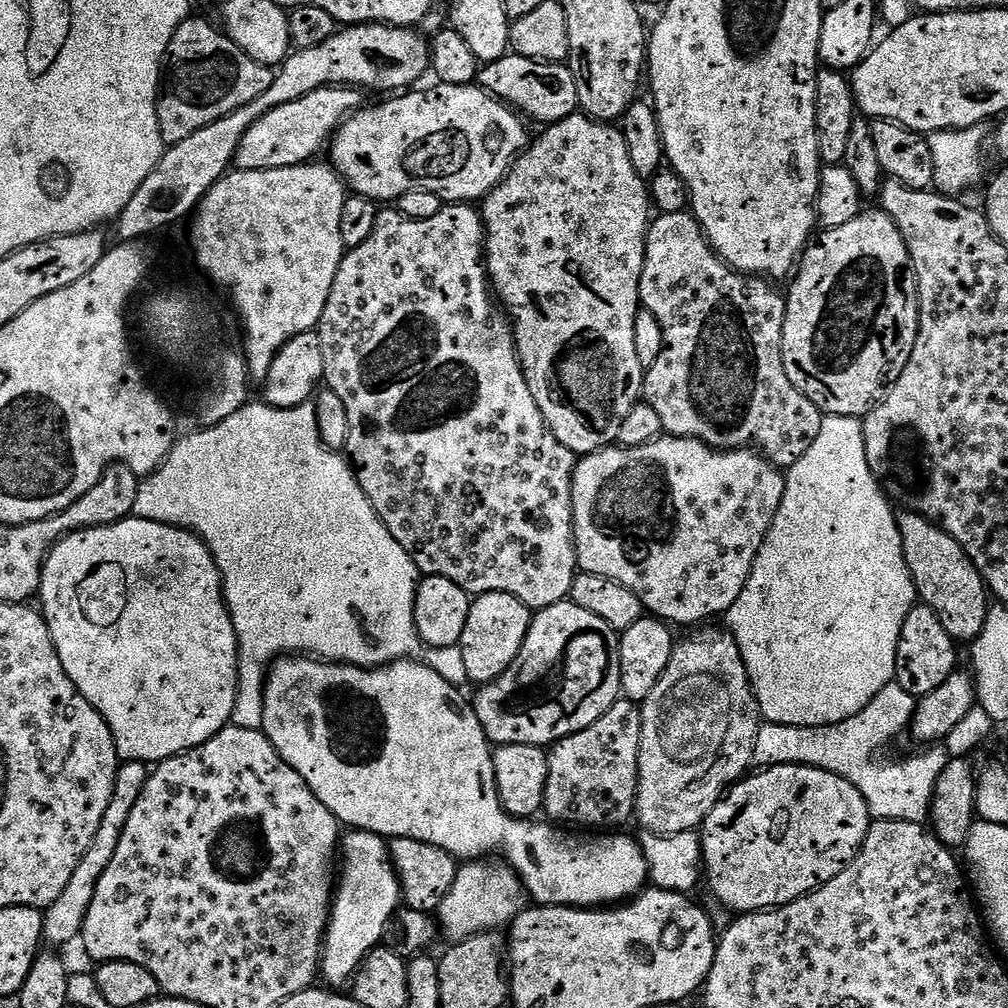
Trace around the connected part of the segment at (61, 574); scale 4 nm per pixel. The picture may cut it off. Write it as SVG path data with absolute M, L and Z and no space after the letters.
M137 518L120 520L110 526L72 532L59 540L46 558L40 579L38 600L44 603L42 615L44 621L48 623L50 638L54 638L58 658L62 658L62 666L66 674L70 674L70 682L78 686L82 698L86 698L86 702L90 702L90 706L94 706L110 726L110 734L114 738L114 746L121 761L155 766L161 760L181 756L191 748L202 746L207 740L217 736L223 728L229 727L232 711L236 705L236 695L240 689L238 638L234 630L234 622L228 613L228 603L224 601L223 578L219 568L211 550L194 532L162 522Z

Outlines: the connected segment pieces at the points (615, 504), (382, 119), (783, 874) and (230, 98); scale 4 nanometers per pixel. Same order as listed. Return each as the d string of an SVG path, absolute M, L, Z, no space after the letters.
M661 434L655 440L638 446L609 446L600 452L581 456L572 472L572 541L576 543L576 563L579 571L602 574L602 578L610 578L626 586L626 590L633 592L651 615L672 626L700 626L703 625L700 624L703 620L708 620L711 616L723 617L730 610L730 606L738 602L738 594L742 594L750 578L750 570L758 558L758 550L778 514L778 506L782 506L785 479L785 473L781 469L751 447L721 450L689 436Z
M436 82L433 85L433 88L428 88L425 92L408 90L403 94L393 95L391 98L385 99L388 100L385 104L376 104L373 108L368 108L369 106L361 107L360 111L353 112L340 125L340 129L336 131L335 136L330 141L330 153L332 152L330 164L355 195L365 196L377 202L383 202L383 200L395 202L400 199L402 194L410 194L410 190L430 190L430 194L438 194L438 198L442 202L480 202L504 181L504 175L512 169L512 163L516 161L516 157L530 143L530 135L528 136L527 130L524 129L525 121L508 105L503 104L500 100L495 100L491 94L476 84L450 86L449 84Z
M783 764L782 766L753 771L733 784L728 789L724 799L717 802L714 810L710 810L710 814L704 820L700 845L704 851L702 872L706 877L706 884L709 884L712 887L713 894L726 907L733 908L733 913L736 914L765 912L767 908L781 908L806 894L818 891L823 884L830 882L830 878L838 878L838 874L842 874L842 870L846 870L846 866L850 866L850 862L854 862L854 858L860 852L864 840L868 837L873 819L864 795L853 784L846 782L846 778L842 778L833 772L827 772L821 768L811 768L809 764Z
M189 18L174 30L162 91L156 101L158 126L165 145L190 138L194 130L218 122L218 118L238 110L238 106L246 106L246 102L254 102L258 94L270 90L273 69L247 56L217 25L216 28L208 20Z

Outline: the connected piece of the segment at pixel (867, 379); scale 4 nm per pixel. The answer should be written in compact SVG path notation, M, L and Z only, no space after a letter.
M883 210L875 211L861 211L859 216L855 216L850 222L846 222L846 226L823 229L805 247L799 257L798 267L787 285L789 288L788 292L786 291L784 306L782 362L786 366L786 374L790 378L790 382L794 382L794 386L798 386L798 390L802 390L802 394L806 394L806 398L810 398L810 402L814 402L814 406L818 406L818 410L824 416L855 416L857 418L867 416L888 395L888 389L902 374L902 370L906 370L906 362L910 362L910 354L914 350L914 342L918 338L920 294L916 291L916 275L912 269L910 250L906 250L906 242L902 238L898 226L894 226L892 219Z

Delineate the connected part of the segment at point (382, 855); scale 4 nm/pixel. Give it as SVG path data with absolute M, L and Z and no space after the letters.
M349 831L342 840L342 871L334 892L328 933L324 936L322 980L325 985L340 990L355 977L360 963L381 947L384 931L401 904L400 877L392 864L389 841L373 832Z

